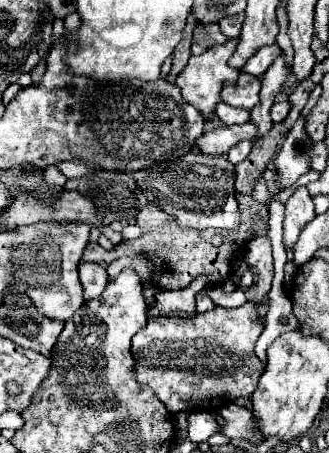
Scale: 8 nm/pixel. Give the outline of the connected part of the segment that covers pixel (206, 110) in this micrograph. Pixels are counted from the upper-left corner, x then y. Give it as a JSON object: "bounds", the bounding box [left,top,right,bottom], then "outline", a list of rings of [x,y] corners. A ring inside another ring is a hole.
{"bounds":[175,39,241,119],"outline":[[[227,39],[227,43],[223,43],[223,45],[213,45],[213,47],[209,47],[203,55],[191,55],[187,67],[177,75],[177,81],[175,81],[175,83],[179,85],[183,99],[185,99],[187,103],[191,103],[193,107],[197,107],[197,109],[203,113],[205,119],[213,115],[215,105],[221,101],[219,93],[221,93],[223,83],[225,83],[225,81],[235,83],[237,77],[239,77],[239,73],[241,73],[241,71],[229,67],[229,63],[227,63],[229,57],[233,55],[237,43],[239,43],[239,39]]]}

